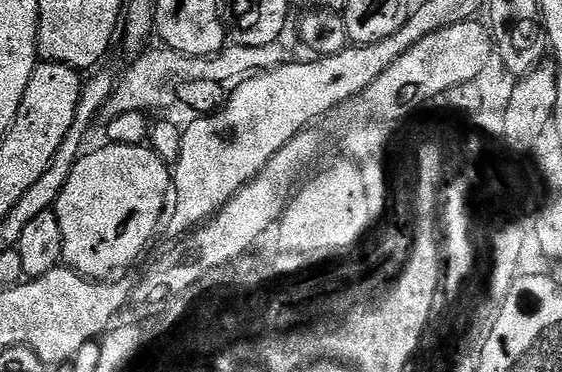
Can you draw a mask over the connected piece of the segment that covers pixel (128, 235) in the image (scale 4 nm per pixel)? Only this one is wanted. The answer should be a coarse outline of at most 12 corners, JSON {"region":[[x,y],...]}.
{"region":[[147,145],[80,154],[63,263],[107,281],[151,243],[173,175]]}

